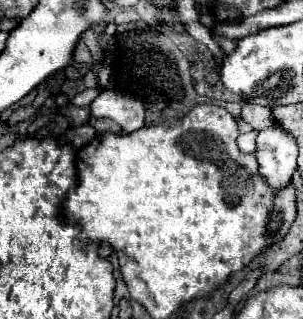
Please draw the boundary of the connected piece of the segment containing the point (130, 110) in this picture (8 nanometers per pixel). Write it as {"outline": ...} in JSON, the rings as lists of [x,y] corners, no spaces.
{"outline":[[[104,90],[90,104],[90,118],[111,118],[122,126],[122,132],[134,132],[144,126],[144,106],[138,98],[118,94],[116,90]]]}

